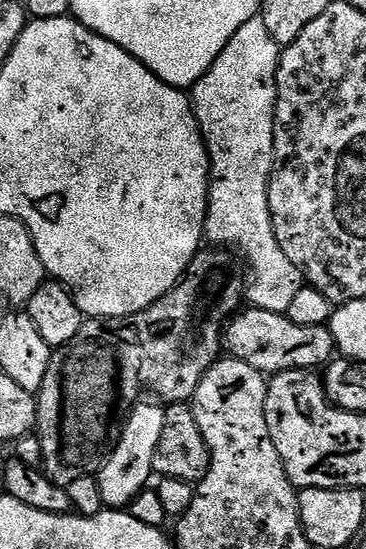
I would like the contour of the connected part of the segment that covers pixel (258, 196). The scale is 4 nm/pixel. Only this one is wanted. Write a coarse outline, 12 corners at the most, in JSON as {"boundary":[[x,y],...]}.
{"boundary":[[247,20],[191,87],[205,238],[238,246],[250,307],[303,279],[269,211],[282,47]]}

